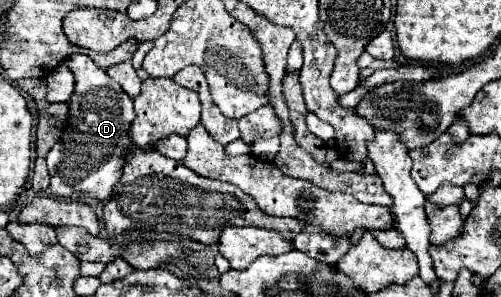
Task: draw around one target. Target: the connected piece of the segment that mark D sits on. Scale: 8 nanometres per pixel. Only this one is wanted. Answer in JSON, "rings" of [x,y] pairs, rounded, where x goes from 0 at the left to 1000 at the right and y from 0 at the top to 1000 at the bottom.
{"rings":[[[142,185],[134,192],[134,219],[150,246],[150,313],[138,333],[138,434],[94,522],[94,562],[102,582],[98,636],[110,663],[126,670],[174,657],[194,677],[214,677],[242,596],[246,515],[265,495],[253,461],[261,394],[269,394],[265,333],[246,313],[242,286],[222,273],[182,192]]]}

